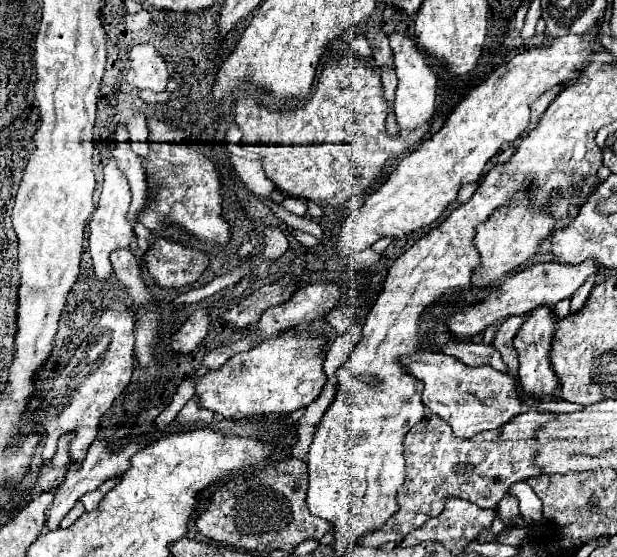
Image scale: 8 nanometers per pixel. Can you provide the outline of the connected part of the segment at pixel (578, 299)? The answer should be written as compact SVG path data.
M596 274L588 277L584 285L582 285L582 287L580 287L580 289L578 289L578 291L576 291L576 293L572 296L570 304L571 313L578 312L586 303L592 289L595 286L595 276Z

